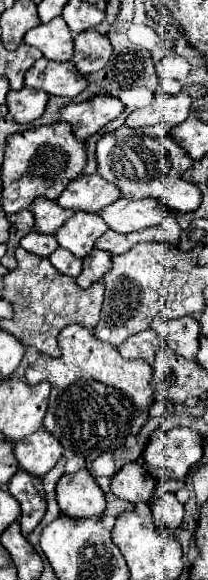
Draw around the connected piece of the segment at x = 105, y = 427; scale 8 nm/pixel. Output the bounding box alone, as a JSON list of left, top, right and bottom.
[26,325,154,461]

